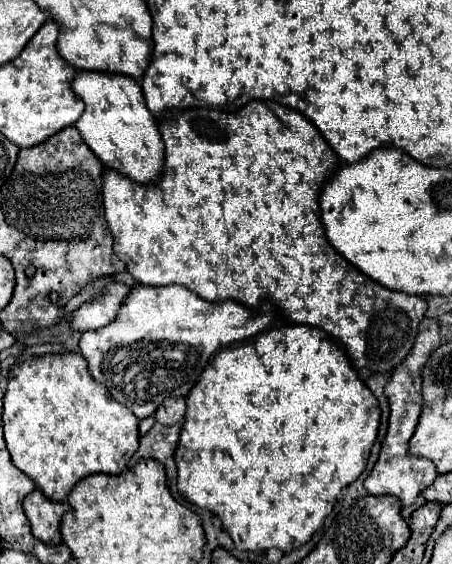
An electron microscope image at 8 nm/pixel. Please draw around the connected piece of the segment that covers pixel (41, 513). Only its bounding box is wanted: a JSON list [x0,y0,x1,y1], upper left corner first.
[24,489,66,545]

